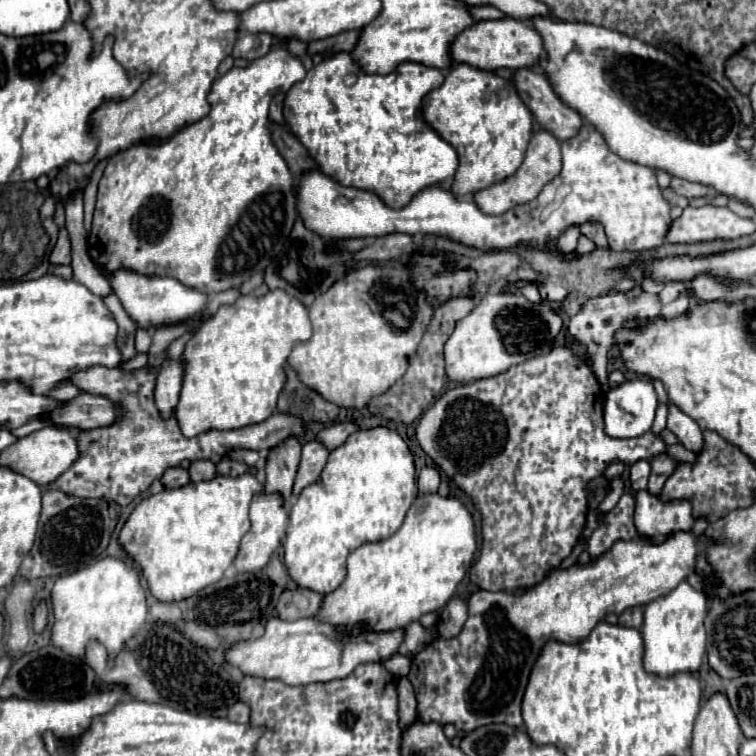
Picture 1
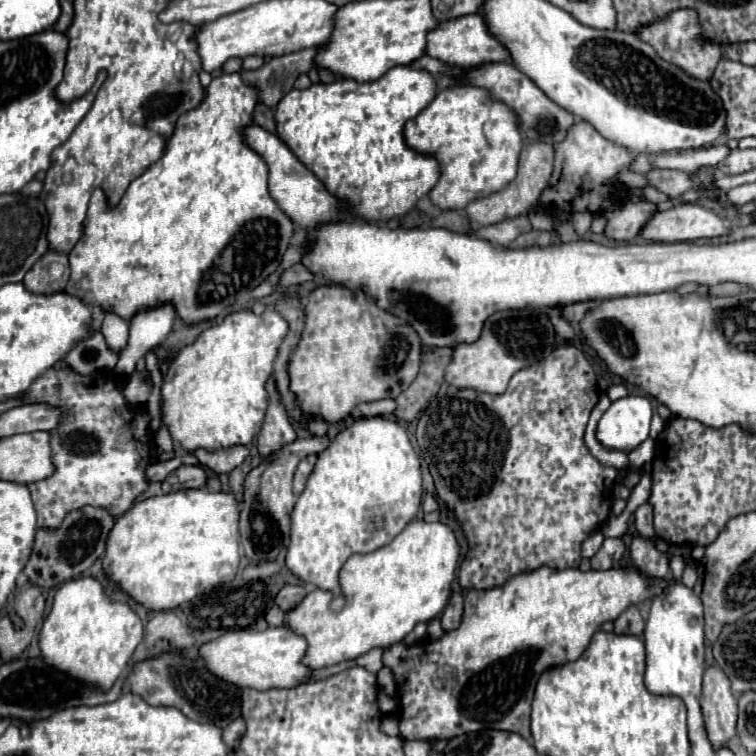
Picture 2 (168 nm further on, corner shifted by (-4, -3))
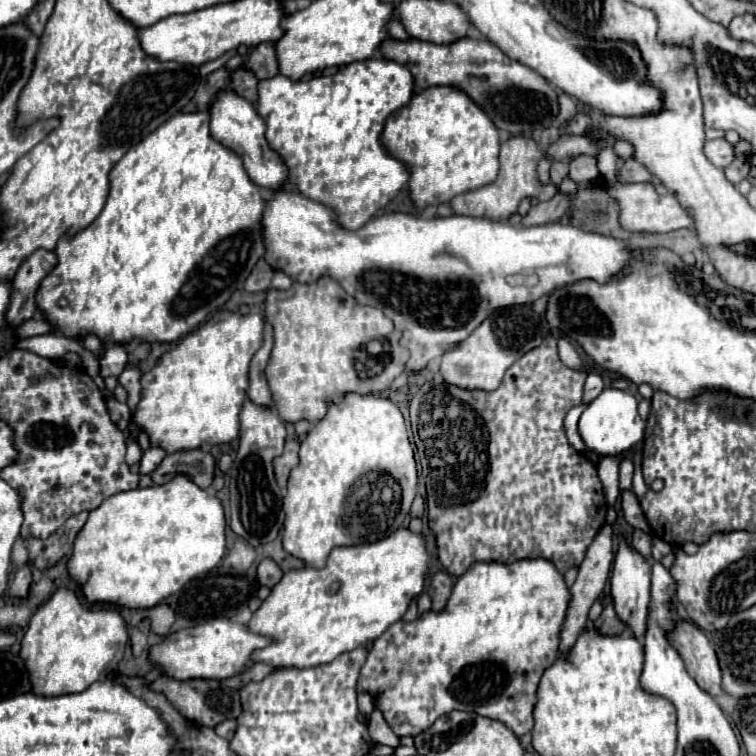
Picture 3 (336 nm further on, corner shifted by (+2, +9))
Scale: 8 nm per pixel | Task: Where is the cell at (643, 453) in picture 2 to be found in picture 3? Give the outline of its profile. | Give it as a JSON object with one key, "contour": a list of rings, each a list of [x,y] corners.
{"contour":[[[629,454],[607,456],[607,458],[601,458],[601,462],[599,462],[599,478],[603,482],[605,498],[609,504],[615,504],[617,496],[621,494],[621,490],[619,490],[619,462],[623,456],[629,456]]]}

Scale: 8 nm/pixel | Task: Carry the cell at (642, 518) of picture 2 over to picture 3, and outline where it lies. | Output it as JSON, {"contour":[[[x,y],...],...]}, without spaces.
{"contour":[[[633,530],[633,548],[649,560],[651,558],[651,536],[643,530]]]}

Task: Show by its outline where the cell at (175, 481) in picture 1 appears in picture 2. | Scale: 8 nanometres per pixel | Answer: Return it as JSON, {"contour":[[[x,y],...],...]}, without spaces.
{"contour":[[[181,466],[163,480],[163,492],[177,492],[185,488],[203,488],[207,472],[201,466]]]}

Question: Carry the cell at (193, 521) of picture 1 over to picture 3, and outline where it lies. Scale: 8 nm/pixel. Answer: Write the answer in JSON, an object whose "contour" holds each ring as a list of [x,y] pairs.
{"contour":[[[185,476],[163,486],[135,488],[119,492],[89,512],[85,528],[77,534],[73,552],[67,560],[69,576],[79,584],[87,602],[107,602],[125,608],[153,608],[173,592],[181,590],[191,578],[215,568],[225,554],[225,514],[217,498],[209,498]]]}

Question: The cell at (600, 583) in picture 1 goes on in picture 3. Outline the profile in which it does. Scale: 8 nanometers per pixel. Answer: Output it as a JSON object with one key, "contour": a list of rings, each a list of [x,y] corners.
{"contour":[[[537,558],[537,560],[519,560],[519,562],[513,562],[509,566],[505,564],[487,564],[487,562],[477,562],[473,564],[453,586],[453,594],[451,598],[447,600],[447,606],[443,608],[443,612],[423,612],[419,614],[417,620],[413,622],[395,622],[393,626],[389,626],[375,642],[373,642],[373,648],[369,650],[369,656],[359,672],[359,680],[357,680],[357,694],[359,692],[367,692],[371,698],[373,698],[373,704],[375,708],[379,708],[385,716],[385,722],[393,728],[393,732],[397,732],[397,736],[417,736],[419,732],[423,732],[425,728],[429,728],[439,716],[443,714],[449,714],[453,710],[465,710],[465,712],[477,712],[479,716],[487,716],[487,718],[493,718],[493,720],[499,720],[503,722],[509,730],[513,730],[515,736],[523,736],[527,734],[535,720],[533,720],[533,710],[535,710],[535,704],[537,704],[537,686],[539,686],[539,680],[543,676],[543,672],[557,660],[559,656],[559,634],[561,634],[561,626],[563,626],[563,620],[565,620],[565,610],[569,606],[569,600],[571,600],[571,594],[569,594],[569,588],[565,586],[565,580],[563,576],[557,572],[557,568],[549,562],[549,560],[543,560],[543,558]]]}

